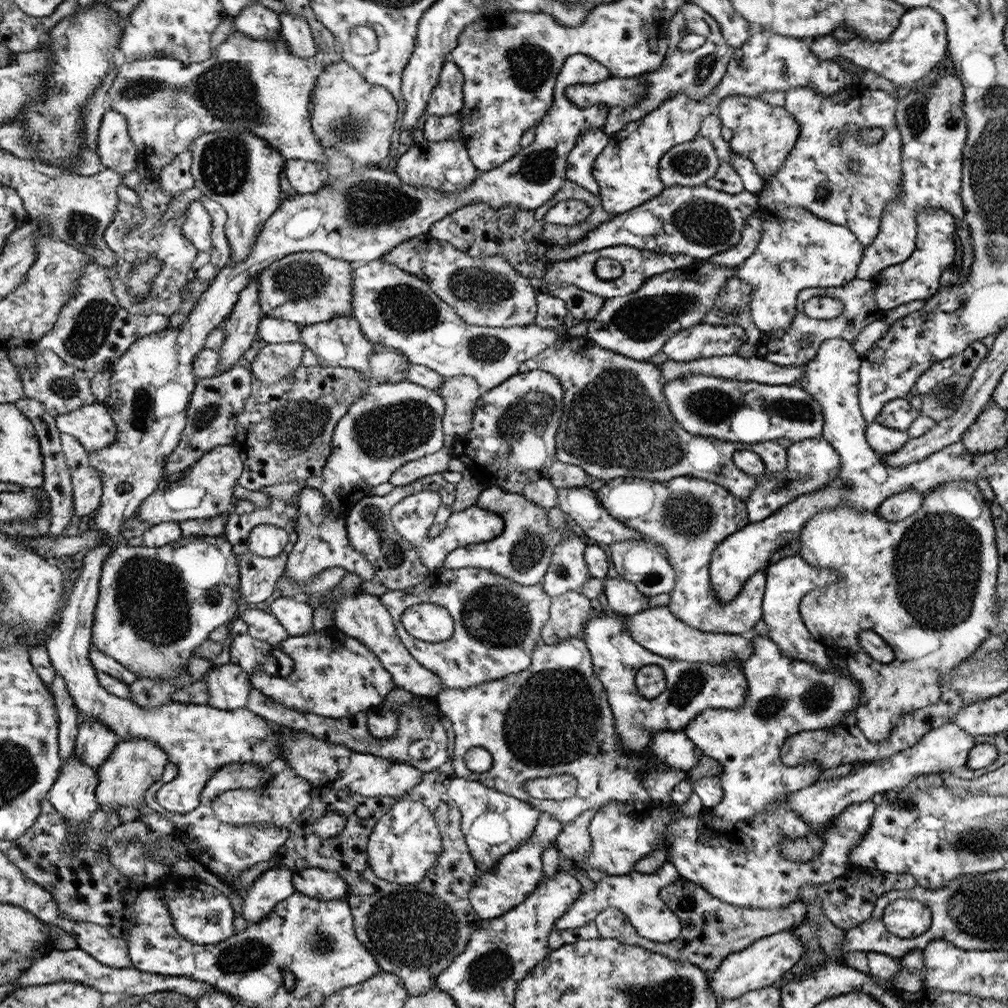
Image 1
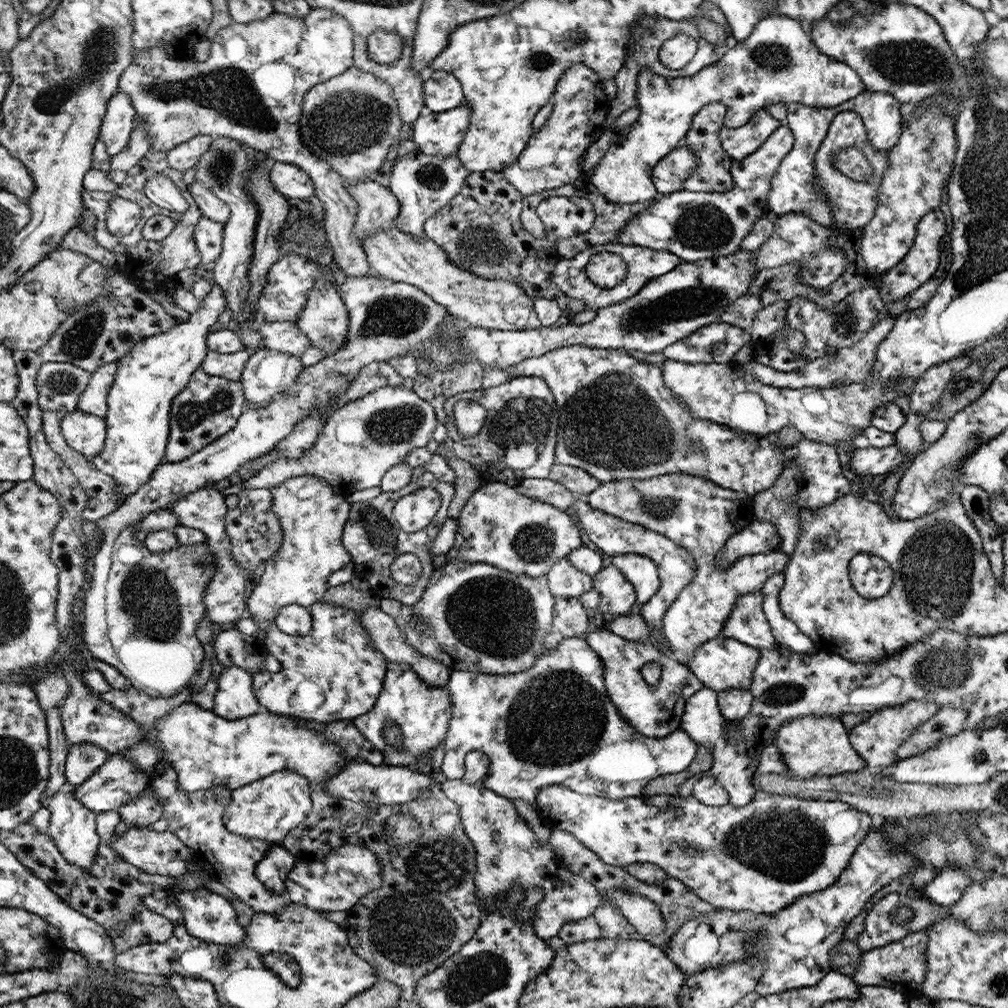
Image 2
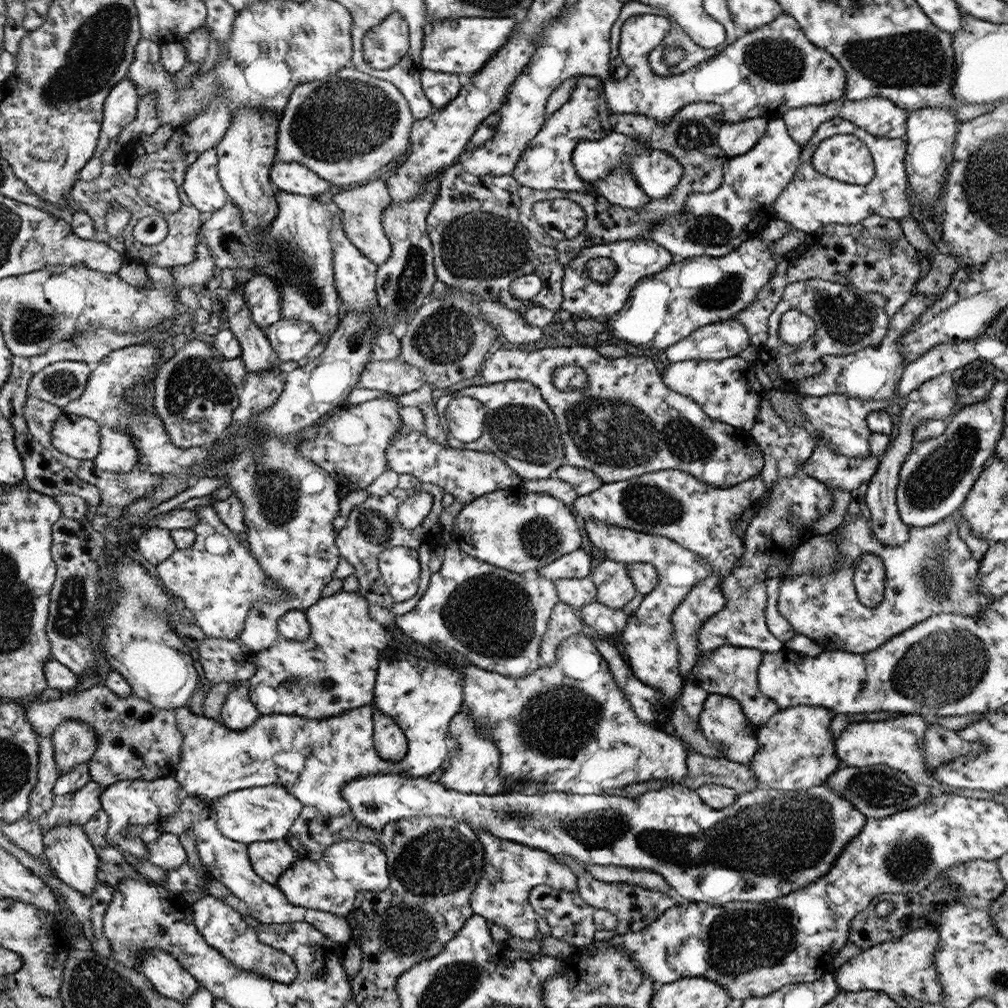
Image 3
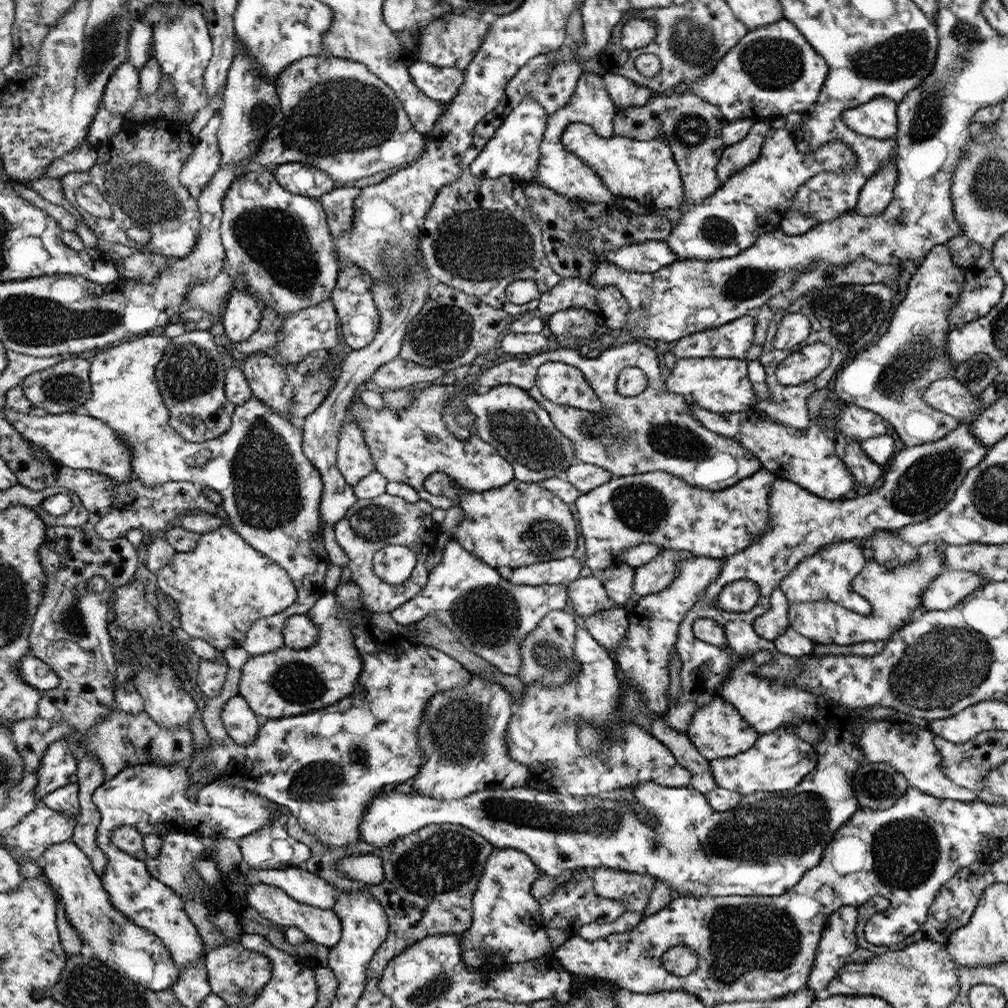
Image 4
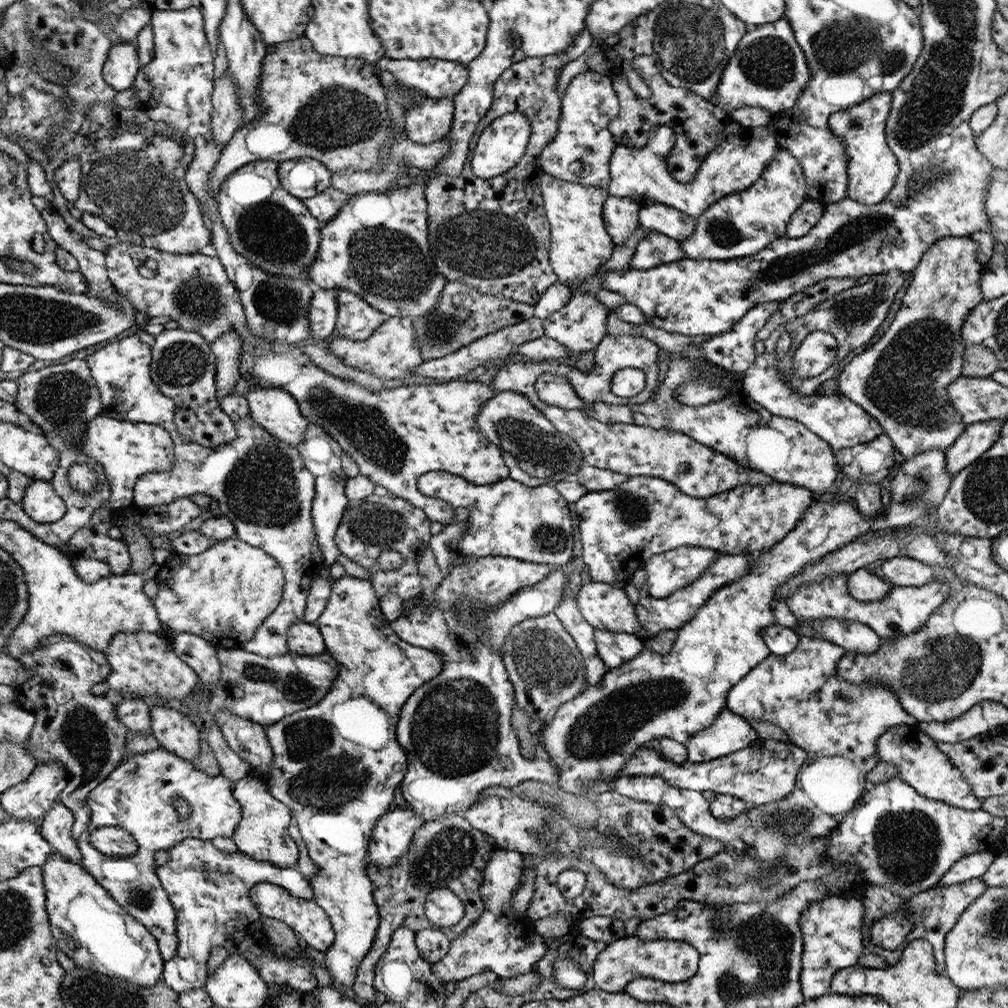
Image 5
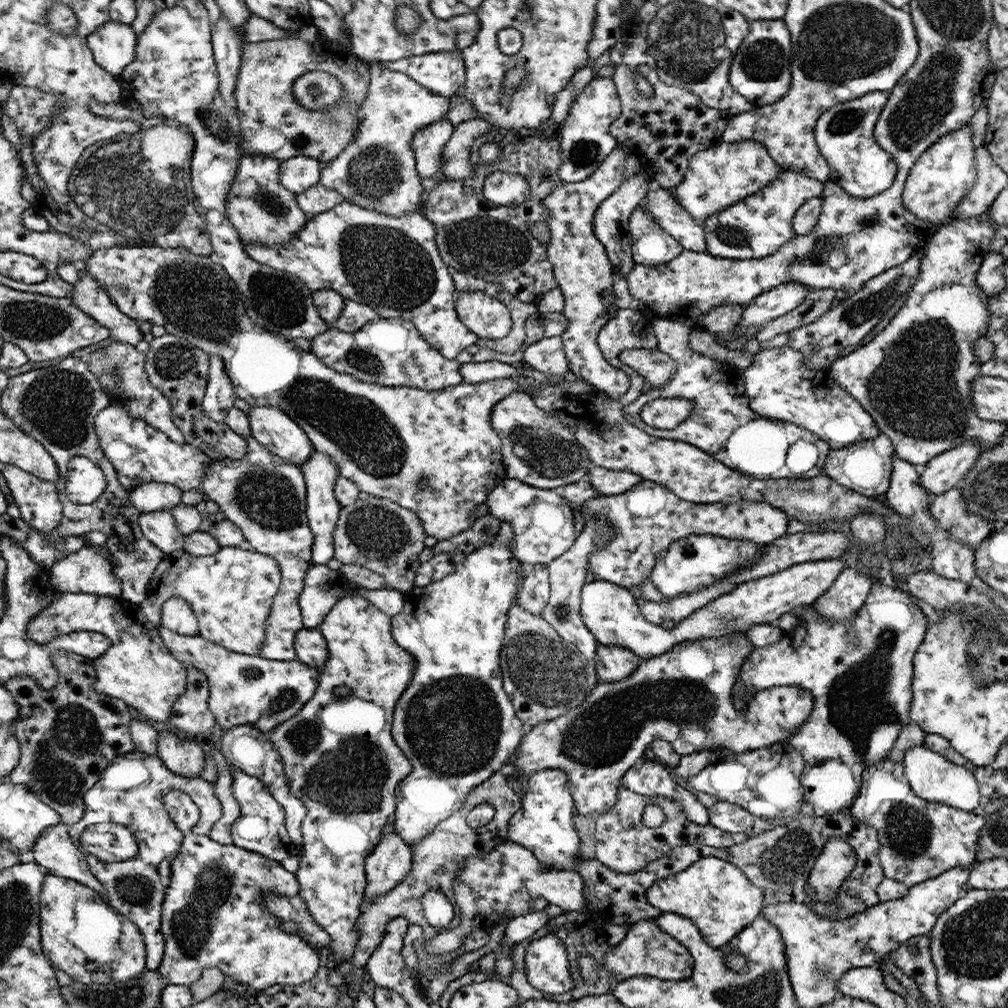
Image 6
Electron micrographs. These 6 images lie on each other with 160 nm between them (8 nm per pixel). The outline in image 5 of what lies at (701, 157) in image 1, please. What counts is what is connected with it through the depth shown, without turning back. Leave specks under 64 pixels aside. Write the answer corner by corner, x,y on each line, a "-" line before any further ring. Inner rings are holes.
659,125
652,131
644,148
617,146
609,161
609,196
633,198
640,207
662,203
697,218
723,196
746,190
760,180
765,168
775,159
779,147
776,136
768,127
743,127
740,133
727,136
718,148
708,154
696,180
682,183
672,177
665,161
674,142
676,133
668,126

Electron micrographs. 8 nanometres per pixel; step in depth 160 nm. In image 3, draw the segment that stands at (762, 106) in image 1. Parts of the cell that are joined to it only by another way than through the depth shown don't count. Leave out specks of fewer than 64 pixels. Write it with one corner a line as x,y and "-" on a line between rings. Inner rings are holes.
749,118
748,121
726,123
721,127
720,143
729,157
737,157
752,150
768,128
765,118

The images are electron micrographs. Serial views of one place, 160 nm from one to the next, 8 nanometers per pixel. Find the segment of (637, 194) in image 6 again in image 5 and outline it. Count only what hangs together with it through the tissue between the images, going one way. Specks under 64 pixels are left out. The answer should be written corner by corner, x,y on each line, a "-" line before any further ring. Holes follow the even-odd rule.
609,196
604,207
605,226
613,238
613,244
625,244
640,224
640,204
630,197

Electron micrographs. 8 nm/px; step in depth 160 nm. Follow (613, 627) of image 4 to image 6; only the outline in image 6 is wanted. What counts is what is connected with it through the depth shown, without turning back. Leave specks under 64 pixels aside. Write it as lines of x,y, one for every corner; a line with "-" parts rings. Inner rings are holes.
597,646
596,671
602,682
616,682
628,678
642,659
631,650
619,646

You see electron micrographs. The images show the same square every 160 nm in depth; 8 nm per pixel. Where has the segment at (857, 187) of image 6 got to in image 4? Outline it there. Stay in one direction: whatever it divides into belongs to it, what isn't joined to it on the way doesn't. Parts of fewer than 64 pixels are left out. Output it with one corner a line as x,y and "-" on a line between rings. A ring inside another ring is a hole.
876,97
864,105
846,109
843,119
846,127
857,134
882,141
894,140
900,129
897,102
888,97
-
893,160
881,166
881,172
874,173
860,192
856,210
861,215
880,215
885,212
897,186
897,165

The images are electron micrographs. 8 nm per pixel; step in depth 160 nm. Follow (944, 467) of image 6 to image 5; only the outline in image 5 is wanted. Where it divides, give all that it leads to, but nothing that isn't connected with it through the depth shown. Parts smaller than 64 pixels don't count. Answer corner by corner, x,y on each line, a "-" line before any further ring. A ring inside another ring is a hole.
993,418
968,424
965,432
946,449
946,469
956,475
978,460
998,440
1005,422
1006,418

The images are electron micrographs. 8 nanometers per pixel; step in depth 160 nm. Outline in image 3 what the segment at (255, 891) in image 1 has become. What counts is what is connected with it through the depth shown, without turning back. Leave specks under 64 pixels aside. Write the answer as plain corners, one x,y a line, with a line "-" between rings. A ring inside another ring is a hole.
284,839
253,842
248,851
253,870
266,882
273,884
301,858
300,853

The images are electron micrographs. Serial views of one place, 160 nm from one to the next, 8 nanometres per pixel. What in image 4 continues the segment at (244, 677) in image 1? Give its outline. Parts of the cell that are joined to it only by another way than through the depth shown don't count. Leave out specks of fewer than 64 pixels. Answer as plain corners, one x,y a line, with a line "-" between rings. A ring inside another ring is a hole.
239,694
224,703
221,719
227,736
241,743
242,746
254,742
262,725
260,717
254,714
247,699

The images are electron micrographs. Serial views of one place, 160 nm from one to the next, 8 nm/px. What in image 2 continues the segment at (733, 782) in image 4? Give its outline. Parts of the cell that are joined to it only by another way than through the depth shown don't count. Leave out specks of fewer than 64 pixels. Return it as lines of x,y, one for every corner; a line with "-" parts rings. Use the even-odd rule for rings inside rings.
794,717
792,721
786,721
781,726
780,732
772,741
780,749
782,761
791,772
791,776
799,780
837,775
868,767
852,749
849,731
838,717

